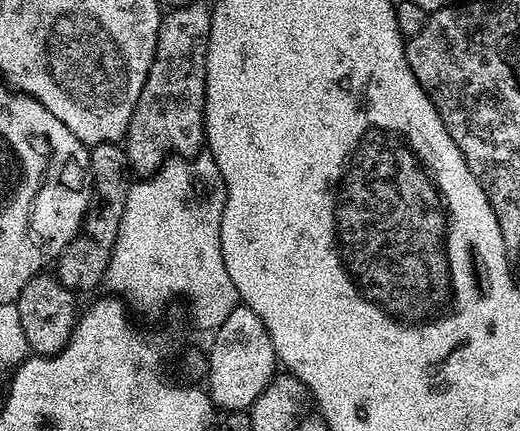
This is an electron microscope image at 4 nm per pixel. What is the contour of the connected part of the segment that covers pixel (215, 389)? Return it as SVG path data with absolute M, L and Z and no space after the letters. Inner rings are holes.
M239 306L220 322L213 333L214 341L208 351L208 371L205 373L205 387L210 393L210 401L215 409L223 413L246 412L260 398L260 394L268 386L268 382L276 374L276 357L272 338L268 338L268 330L264 322L251 308Z

